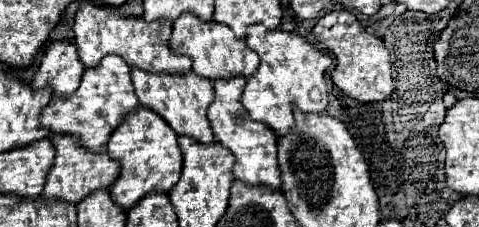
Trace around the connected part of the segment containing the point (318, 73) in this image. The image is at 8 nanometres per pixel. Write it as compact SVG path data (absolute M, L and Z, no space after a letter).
M253 24L247 28L247 44L261 58L257 72L247 80L241 96L241 104L247 108L249 116L257 122L267 124L275 134L291 132L293 106L305 114L321 114L327 108L327 86L325 72L331 66L333 58L327 52L317 50L303 36L291 34L285 30L267 30L263 24Z

